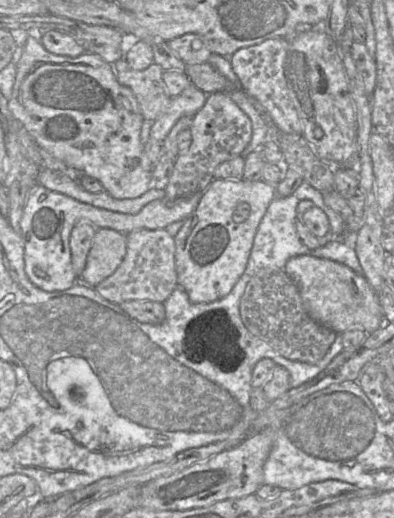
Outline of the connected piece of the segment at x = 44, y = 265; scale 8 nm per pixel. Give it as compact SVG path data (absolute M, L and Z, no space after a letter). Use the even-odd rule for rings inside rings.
M36 185L23 209L19 233L24 240L24 271L29 280L46 292L65 291L78 282L72 266L70 235L76 224L87 222L97 229L111 229L121 233L137 230L165 229L169 224L185 221L197 208L202 193L168 202L156 200L135 215L122 214L81 203L71 197Z

